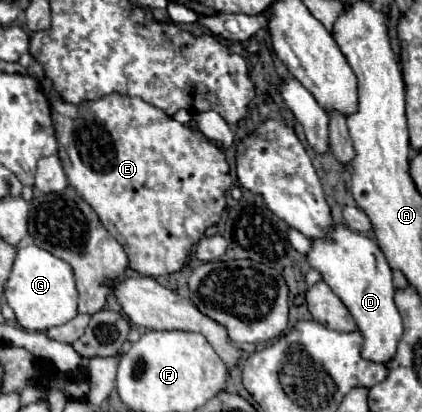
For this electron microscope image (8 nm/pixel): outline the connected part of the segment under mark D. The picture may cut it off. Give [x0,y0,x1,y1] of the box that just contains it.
[305,223,403,363]

